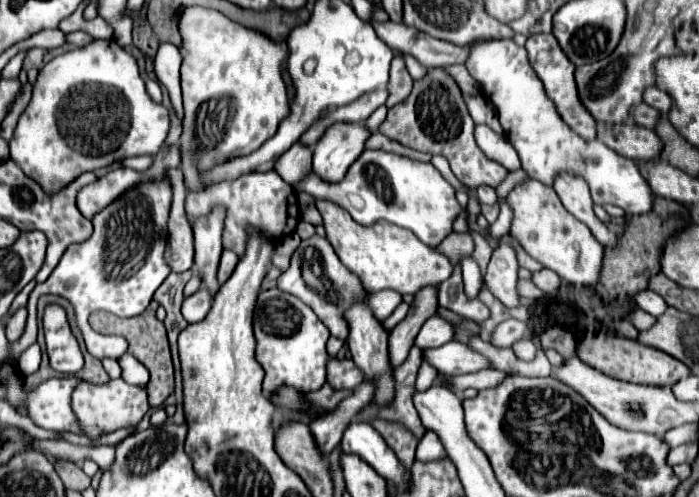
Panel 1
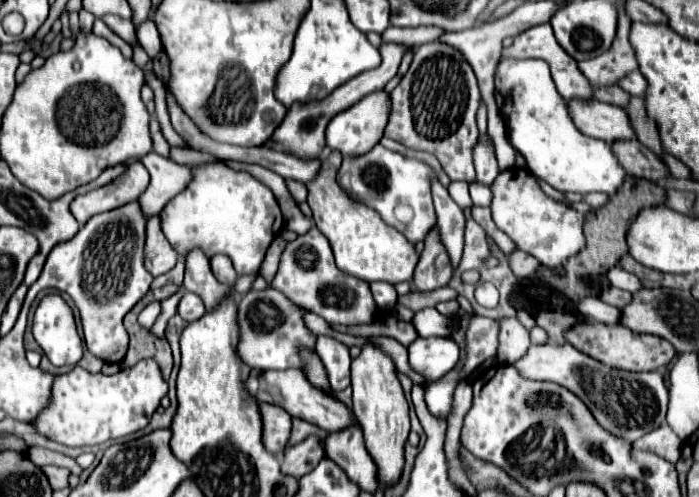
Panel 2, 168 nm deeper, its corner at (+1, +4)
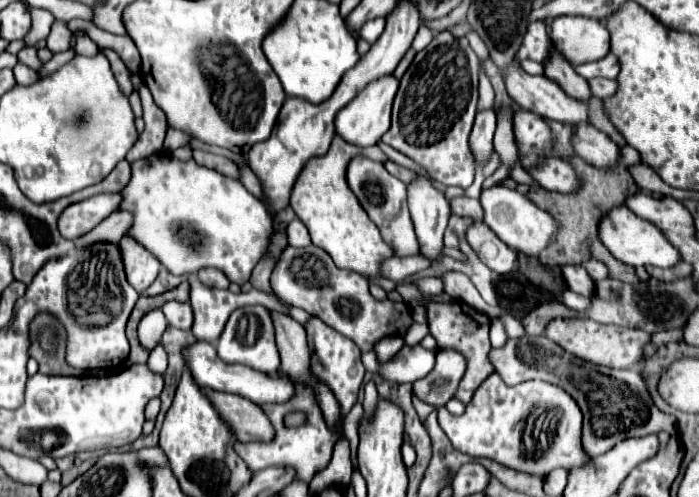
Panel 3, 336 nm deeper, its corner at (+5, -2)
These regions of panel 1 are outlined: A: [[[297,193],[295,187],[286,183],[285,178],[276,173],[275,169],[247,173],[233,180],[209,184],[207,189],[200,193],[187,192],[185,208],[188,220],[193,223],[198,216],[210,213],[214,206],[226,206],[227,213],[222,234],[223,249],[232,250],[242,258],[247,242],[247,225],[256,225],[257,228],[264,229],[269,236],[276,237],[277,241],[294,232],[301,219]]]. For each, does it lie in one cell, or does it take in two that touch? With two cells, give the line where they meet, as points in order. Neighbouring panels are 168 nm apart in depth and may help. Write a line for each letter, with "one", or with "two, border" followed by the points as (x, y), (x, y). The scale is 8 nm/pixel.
A: one

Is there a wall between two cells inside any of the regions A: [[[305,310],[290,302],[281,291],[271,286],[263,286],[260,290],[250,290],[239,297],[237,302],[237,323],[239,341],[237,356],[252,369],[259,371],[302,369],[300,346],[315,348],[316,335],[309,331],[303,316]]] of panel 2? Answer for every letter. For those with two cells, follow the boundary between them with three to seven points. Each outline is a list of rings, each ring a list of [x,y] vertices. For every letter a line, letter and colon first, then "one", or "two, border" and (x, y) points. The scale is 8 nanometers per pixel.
A: one

